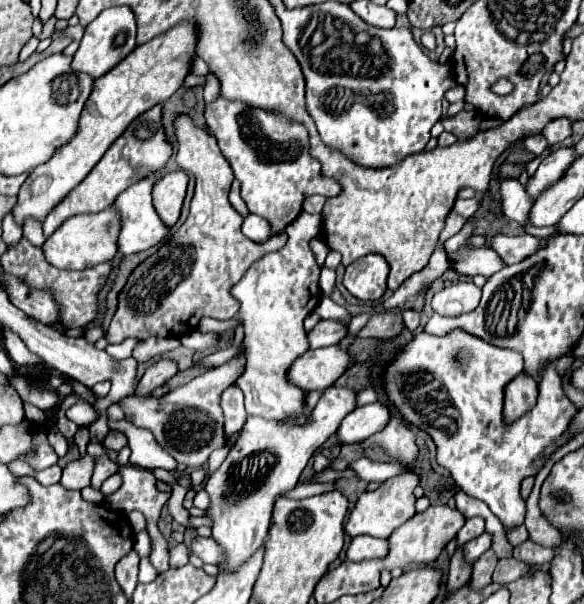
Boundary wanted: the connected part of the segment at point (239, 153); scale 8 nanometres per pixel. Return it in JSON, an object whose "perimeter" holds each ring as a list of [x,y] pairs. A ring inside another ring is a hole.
{"perimeter":[[[218,96],[211,104],[205,105],[204,116],[206,125],[212,129],[220,144],[220,150],[224,152],[226,160],[230,160],[234,176],[242,182],[242,200],[246,202],[250,212],[268,220],[272,234],[282,234],[286,230],[286,226],[302,212],[302,204],[308,196],[322,194],[326,198],[332,198],[340,194],[338,180],[332,180],[320,174],[320,162],[310,154],[308,130],[302,124],[288,120],[278,112],[252,108],[240,100],[226,100],[222,96]]]}

